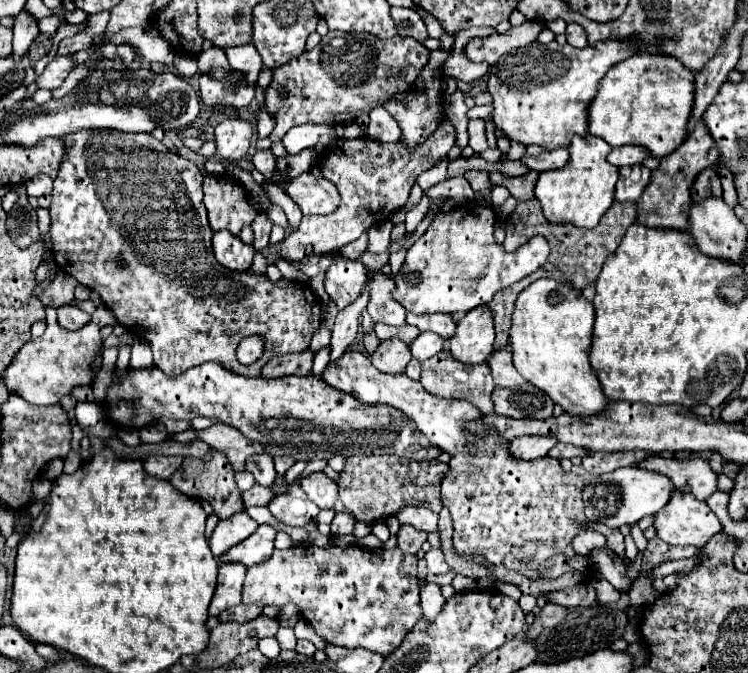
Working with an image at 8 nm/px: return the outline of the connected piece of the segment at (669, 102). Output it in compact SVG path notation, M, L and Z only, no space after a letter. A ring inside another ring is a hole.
M647 53L631 55L629 59L613 65L599 81L597 95L587 107L587 123L589 123L587 129L591 135L605 139L611 147L641 145L647 147L653 153L653 157L659 159L667 157L685 141L687 135L685 129L693 107L693 81L695 77L675 57L647 55Z

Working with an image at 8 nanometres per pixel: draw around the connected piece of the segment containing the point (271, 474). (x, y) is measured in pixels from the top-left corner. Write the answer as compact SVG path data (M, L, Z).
M263 453L261 457L249 457L247 471L253 473L255 481L259 485L265 485L265 487L271 487L275 477L277 477L277 471L273 467L273 459L267 453Z

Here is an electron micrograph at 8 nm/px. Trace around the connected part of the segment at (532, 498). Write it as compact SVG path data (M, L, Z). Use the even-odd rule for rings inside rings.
M349 351L339 361L333 361L323 371L323 379L333 385L335 389L341 389L345 393L351 393L361 403L369 405L391 405L395 409L401 409L409 419L413 419L425 437L437 445L443 451L449 451L453 459L449 461L451 473L441 483L441 501L451 511L453 517L453 543L455 551L459 555L481 555L491 565L505 565L507 569L513 569L529 579L557 579L563 573L579 571L585 575L589 569L589 561L581 555L577 555L571 547L571 539L577 535L577 523L585 521L583 515L583 479L577 473L565 473L557 459L541 459L541 461L521 461L509 453L509 443L503 439L495 429L489 429L487 435L475 435L467 431L469 421L481 421L483 415L475 405L469 405L467 401L457 399L441 399L437 395L431 395L423 389L419 381L409 379L405 373L401 375L387 375L381 373L369 357L361 351Z

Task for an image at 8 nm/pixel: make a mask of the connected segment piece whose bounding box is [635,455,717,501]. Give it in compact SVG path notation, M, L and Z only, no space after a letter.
M649 457L645 461L635 463L635 467L641 467L645 471L653 471L659 475L669 477L677 489L689 485L691 493L705 501L711 493L715 493L715 485L717 485L717 475L711 471L707 459L663 459L663 457Z

